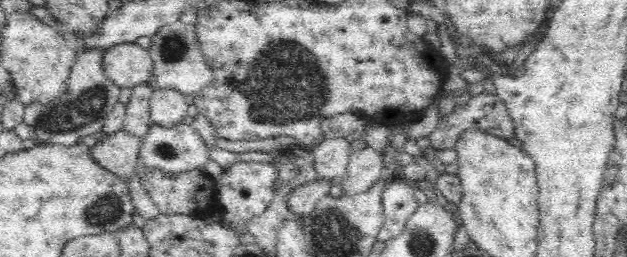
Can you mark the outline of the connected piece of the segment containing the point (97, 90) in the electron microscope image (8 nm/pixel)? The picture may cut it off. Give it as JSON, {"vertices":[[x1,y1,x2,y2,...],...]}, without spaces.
{"vertices":[[86,51,77,55,67,89,58,98,50,102,34,98,23,107,23,123,32,127,36,143,72,146,81,140,88,140,91,135,104,132,106,116,119,103,121,89,103,76,103,51]]}

